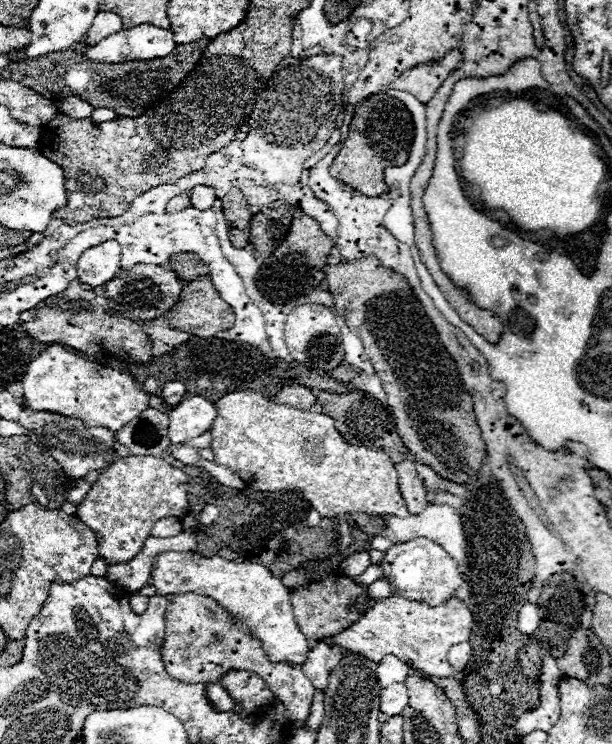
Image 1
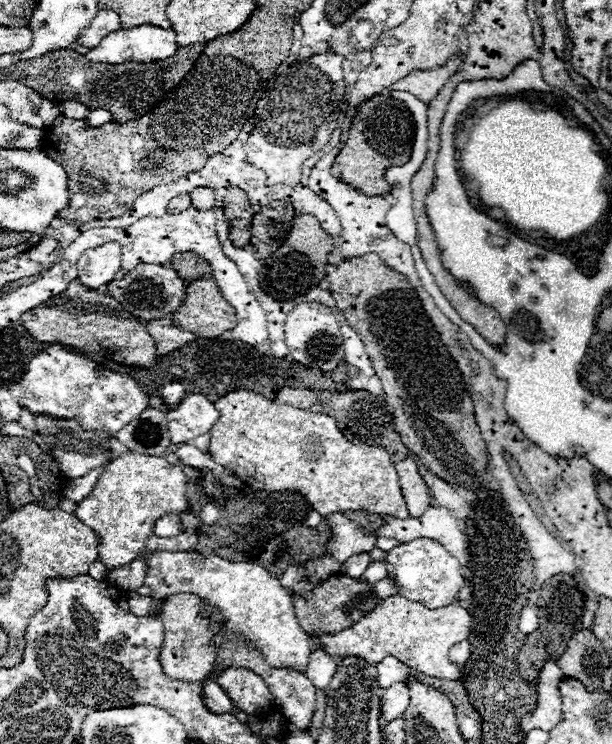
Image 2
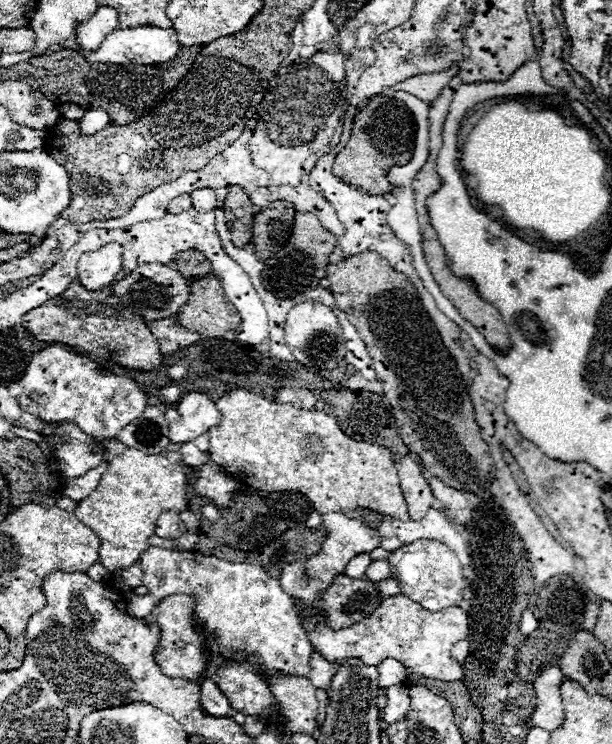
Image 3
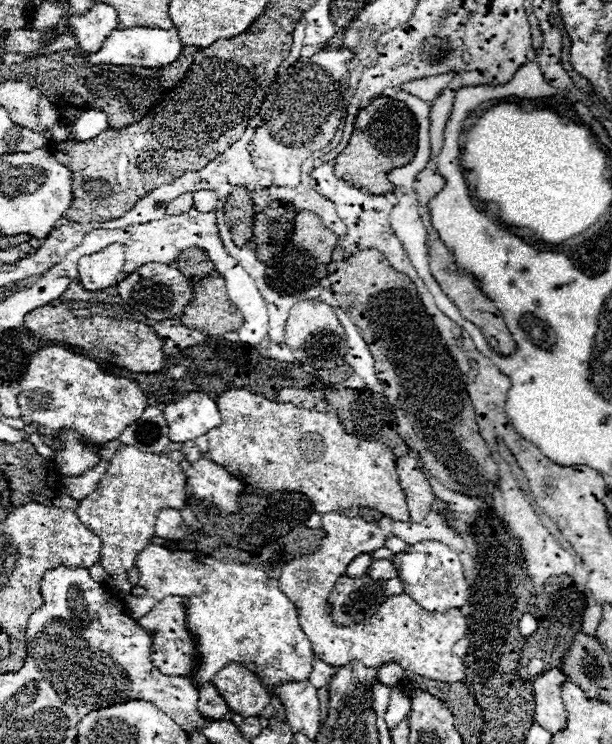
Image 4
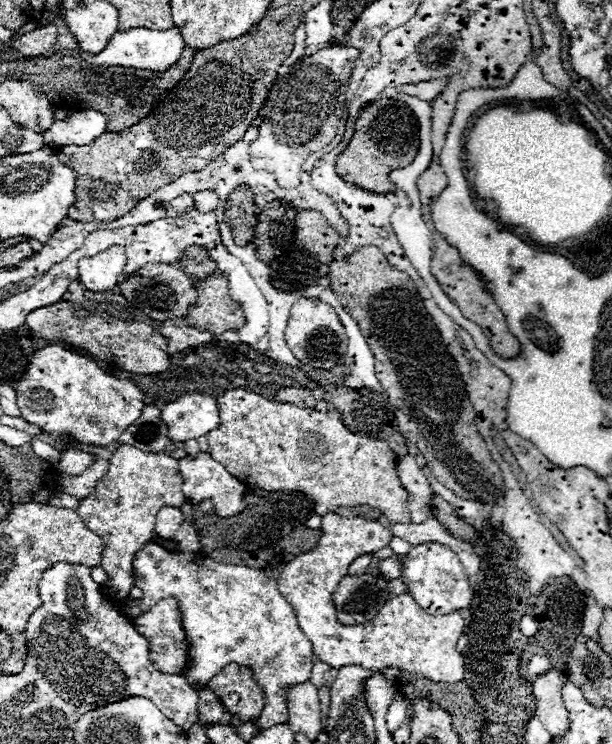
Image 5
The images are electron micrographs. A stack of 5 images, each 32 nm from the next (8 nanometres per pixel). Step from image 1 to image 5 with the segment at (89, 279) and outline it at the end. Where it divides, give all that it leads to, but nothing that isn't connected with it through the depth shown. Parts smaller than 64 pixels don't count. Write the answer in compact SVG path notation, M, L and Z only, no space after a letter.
M114 244L104 252L82 258L78 264L80 284L92 292L106 292L118 284L118 276L126 266L124 248Z

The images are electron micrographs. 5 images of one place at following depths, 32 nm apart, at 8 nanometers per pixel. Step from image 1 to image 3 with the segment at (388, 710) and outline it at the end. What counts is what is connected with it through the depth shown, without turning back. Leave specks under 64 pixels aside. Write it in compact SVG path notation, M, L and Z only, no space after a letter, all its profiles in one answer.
M394 684L386 688L386 708L384 708L384 722L392 724L396 720L402 720L404 714L408 712L410 706L410 696L408 688L404 684Z

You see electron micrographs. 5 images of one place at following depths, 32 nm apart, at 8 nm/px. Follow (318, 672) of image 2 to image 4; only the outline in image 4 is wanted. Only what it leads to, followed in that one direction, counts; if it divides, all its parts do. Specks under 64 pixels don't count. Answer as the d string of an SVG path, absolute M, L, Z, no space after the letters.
M314 654L312 672L310 672L310 678L308 678L308 680L310 680L316 688L326 688L332 674L334 674L334 666L332 666L332 664L326 664L324 660L320 660L320 658Z

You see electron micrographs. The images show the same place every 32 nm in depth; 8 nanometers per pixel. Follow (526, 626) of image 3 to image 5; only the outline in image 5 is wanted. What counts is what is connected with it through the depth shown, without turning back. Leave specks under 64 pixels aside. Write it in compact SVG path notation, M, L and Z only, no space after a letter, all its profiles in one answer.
M524 614L524 616L522 616L522 620L520 620L519 629L524 636L534 636L534 634L538 632L538 622L536 622L536 618L534 618L534 616Z

